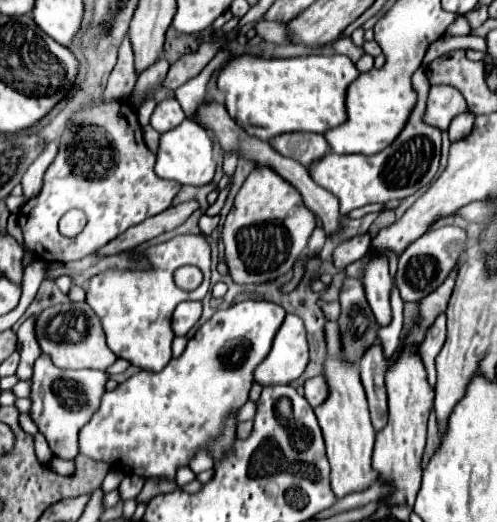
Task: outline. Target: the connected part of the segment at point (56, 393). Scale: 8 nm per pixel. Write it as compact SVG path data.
M39 355L33 369L33 389L31 389L31 417L39 425L39 431L47 437L53 453L63 459L75 459L77 449L77 435L79 429L91 419L93 411L99 407L101 395L105 393L107 373L91 371L91 373L77 373L77 371L63 371L47 359L47 355Z

